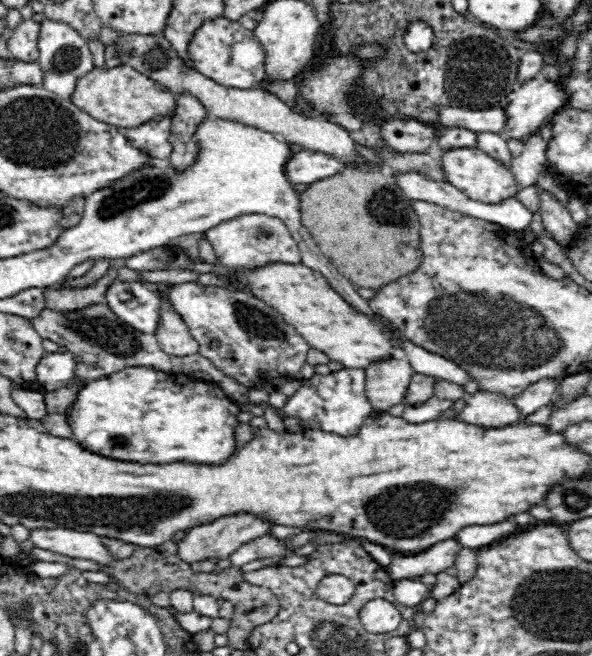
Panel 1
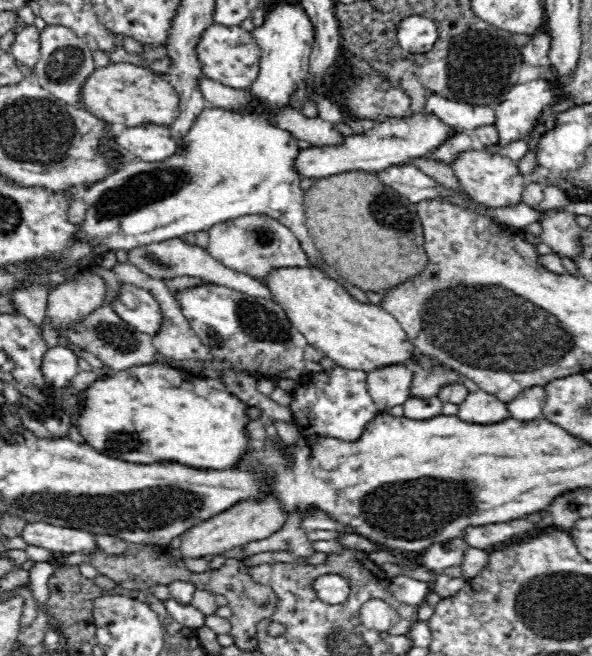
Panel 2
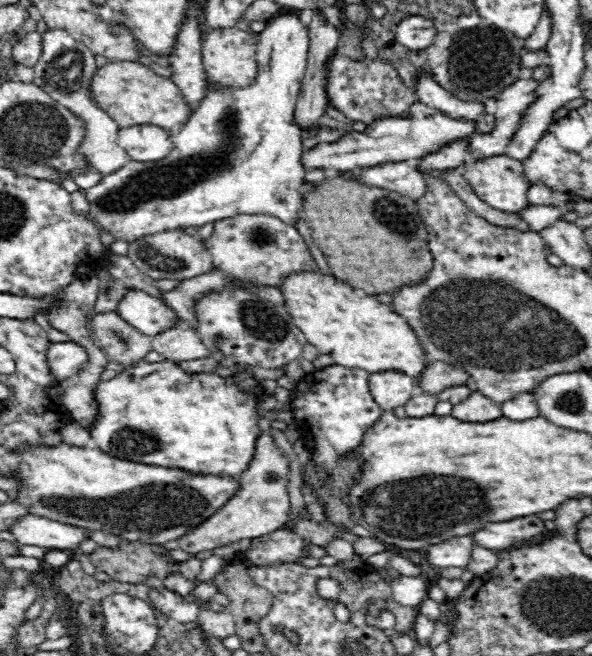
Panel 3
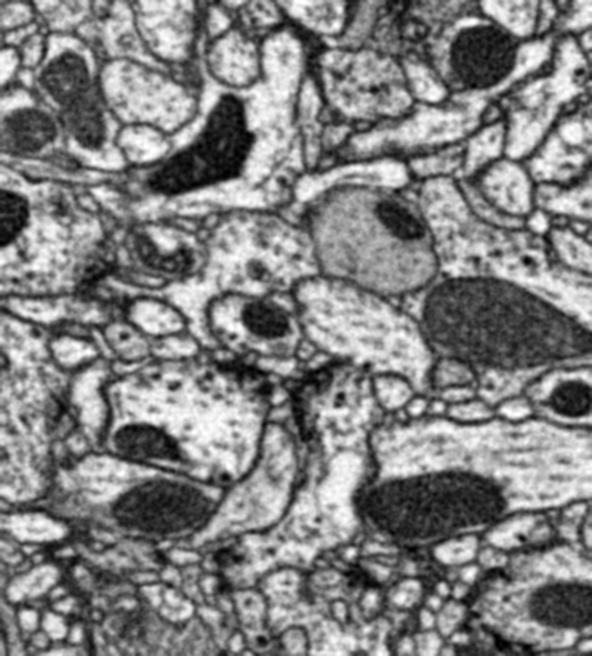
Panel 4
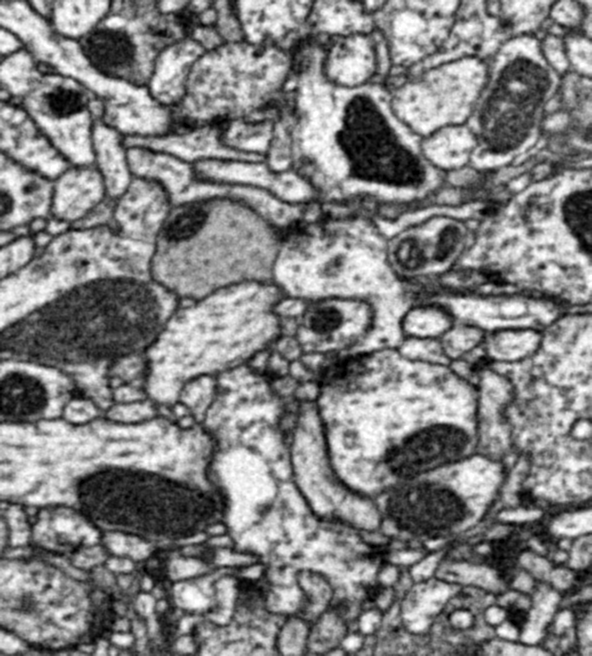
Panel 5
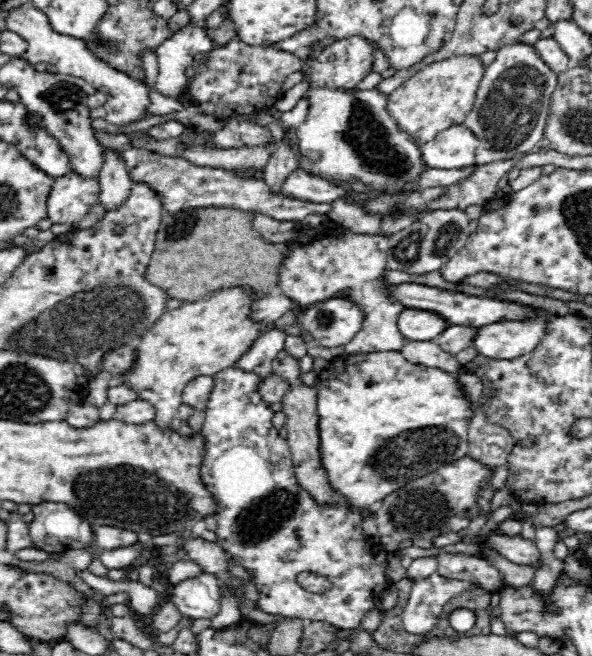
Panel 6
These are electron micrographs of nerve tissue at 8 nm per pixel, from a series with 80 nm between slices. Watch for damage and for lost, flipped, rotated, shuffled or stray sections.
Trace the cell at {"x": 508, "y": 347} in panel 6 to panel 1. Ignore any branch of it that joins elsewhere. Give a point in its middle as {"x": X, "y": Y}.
{"x": 54, "y": 372}

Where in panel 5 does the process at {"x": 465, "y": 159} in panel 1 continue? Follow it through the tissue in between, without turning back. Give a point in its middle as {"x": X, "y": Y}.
{"x": 79, "y": 189}

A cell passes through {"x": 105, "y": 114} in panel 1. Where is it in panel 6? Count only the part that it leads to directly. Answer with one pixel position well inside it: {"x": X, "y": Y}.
{"x": 441, "y": 95}

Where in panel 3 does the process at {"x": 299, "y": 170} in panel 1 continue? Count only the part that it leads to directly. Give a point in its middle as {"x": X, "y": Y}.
{"x": 393, "y": 140}

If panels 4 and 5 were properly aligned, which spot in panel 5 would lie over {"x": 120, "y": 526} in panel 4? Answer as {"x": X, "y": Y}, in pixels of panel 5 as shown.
{"x": 471, "y": 526}

